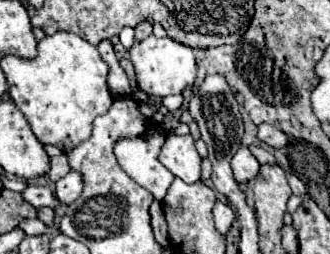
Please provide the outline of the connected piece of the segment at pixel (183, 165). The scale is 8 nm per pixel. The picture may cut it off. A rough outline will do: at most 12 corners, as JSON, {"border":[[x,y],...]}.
{"border":[[167,133],[159,161],[185,183],[201,179],[191,135]]}

